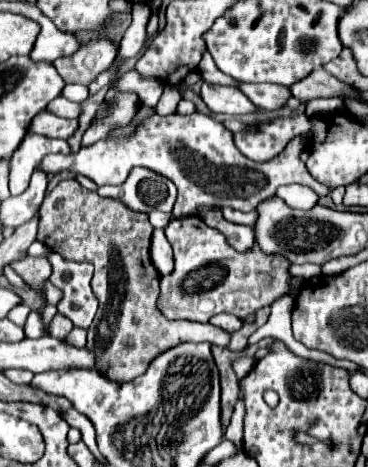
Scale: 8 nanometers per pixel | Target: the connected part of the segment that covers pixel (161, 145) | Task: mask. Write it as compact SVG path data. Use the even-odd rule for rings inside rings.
M194 112L188 116L180 116L180 114L170 114L170 116L148 116L144 118L130 136L118 136L118 138L106 138L100 140L92 146L84 146L78 156L74 154L48 154L42 158L42 162L36 166L36 170L42 170L46 174L56 174L62 170L72 170L76 174L84 174L88 178L92 178L98 186L102 184L122 184L128 176L128 172L136 166L144 166L150 168L166 178L170 178L176 188L178 188L178 202L174 204L172 216L174 218L186 218L190 214L196 214L198 206L216 206L216 208L234 208L240 212L250 212L254 210L262 200L270 198L276 194L276 188L282 184L302 184L312 188L318 196L326 196L330 190L324 184L318 184L308 172L304 162L300 160L302 154L302 136L298 140L292 140L286 148L286 152L282 152L282 156L276 156L274 160L268 162L254 162L248 160L246 156L242 156L236 148L234 148L234 140L232 140L232 132L226 130L218 120L214 120L212 116Z

